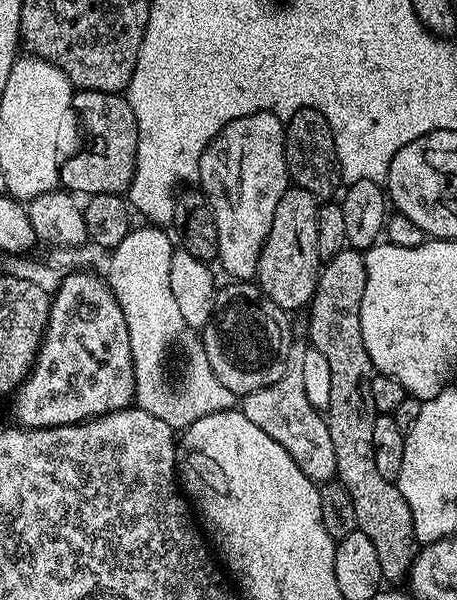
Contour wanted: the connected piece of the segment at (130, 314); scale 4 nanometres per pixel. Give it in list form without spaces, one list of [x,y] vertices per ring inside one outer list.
[[[158,226],[135,227],[112,249],[114,256],[110,260],[108,283],[120,310],[124,310],[124,322],[128,322],[128,338],[132,342],[132,362],[134,363],[134,398],[137,407],[148,414],[160,418],[169,428],[184,430],[192,422],[208,414],[228,412],[235,407],[236,397],[208,366],[208,354],[201,339],[194,338],[186,344],[186,385],[182,396],[170,396],[166,385],[166,351],[170,343],[181,332],[187,331],[184,318],[180,318],[180,309],[176,306],[176,297],[172,294],[170,266],[176,251],[176,245],[165,236]]]

